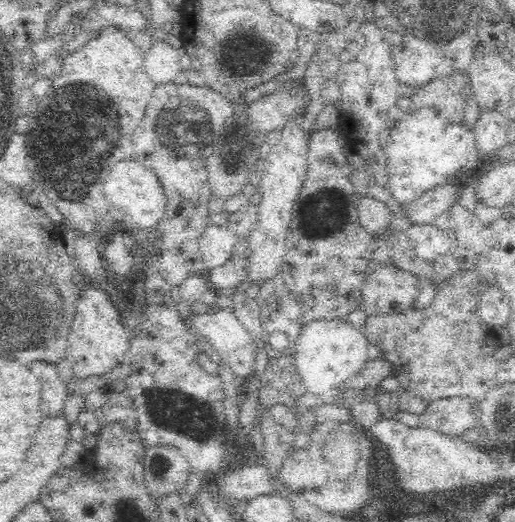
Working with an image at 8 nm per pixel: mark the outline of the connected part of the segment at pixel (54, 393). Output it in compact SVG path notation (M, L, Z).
M36 361L28 367L35 373L42 386L41 413L51 418L59 417L64 409L69 391L60 378L56 365L46 365L45 362Z

